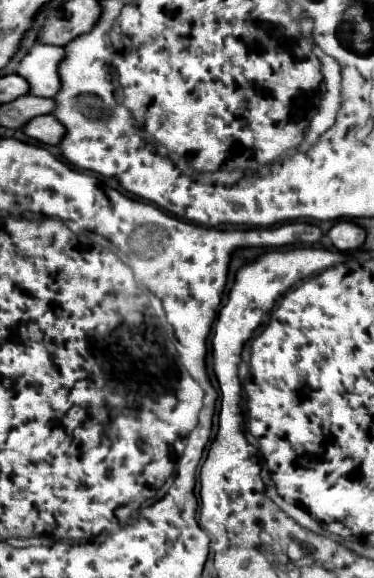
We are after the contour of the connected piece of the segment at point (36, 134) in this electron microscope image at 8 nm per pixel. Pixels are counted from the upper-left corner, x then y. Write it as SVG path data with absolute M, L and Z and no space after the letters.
M55 115L35 117L23 127L23 131L27 137L33 137L45 145L59 145L67 133Z

